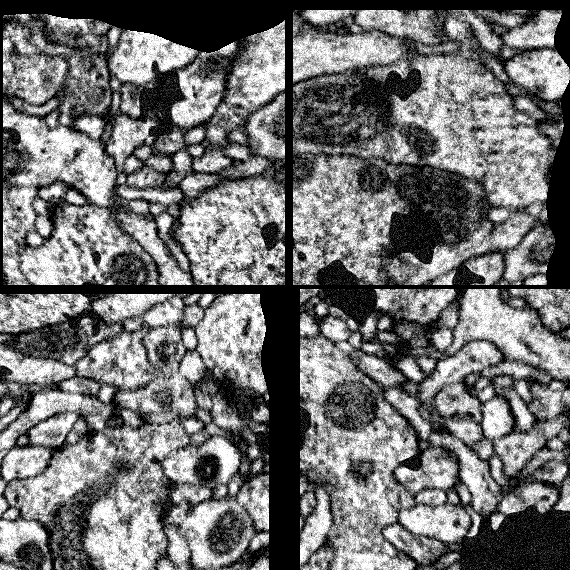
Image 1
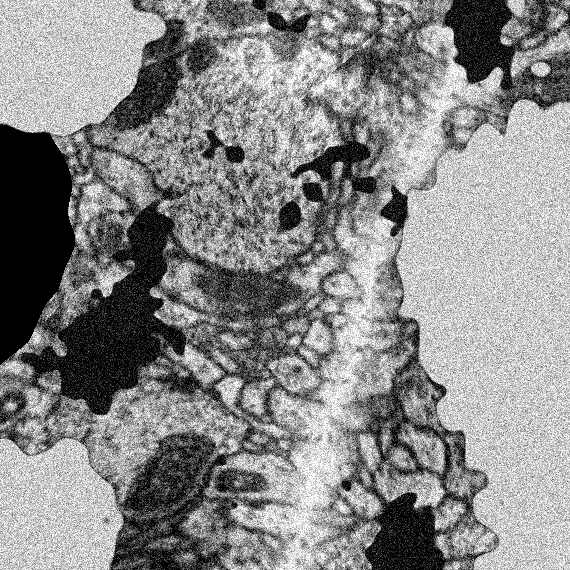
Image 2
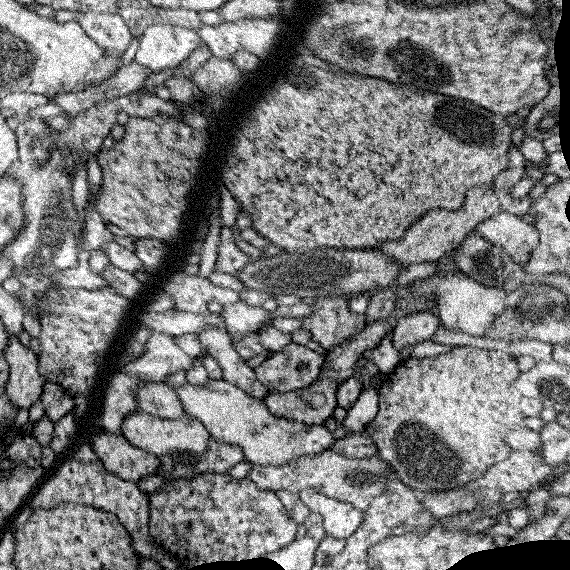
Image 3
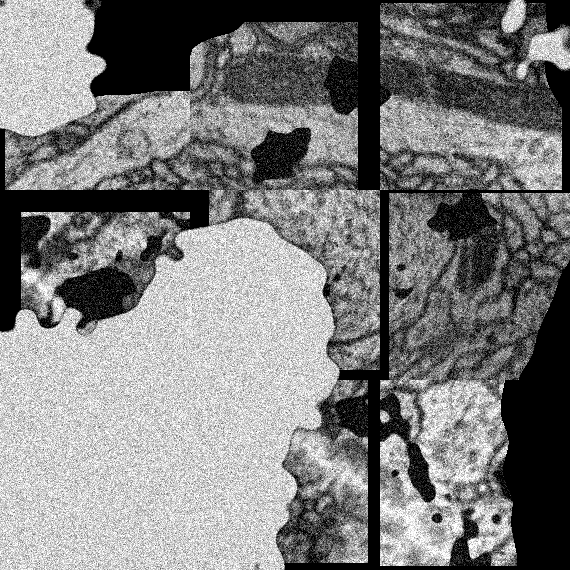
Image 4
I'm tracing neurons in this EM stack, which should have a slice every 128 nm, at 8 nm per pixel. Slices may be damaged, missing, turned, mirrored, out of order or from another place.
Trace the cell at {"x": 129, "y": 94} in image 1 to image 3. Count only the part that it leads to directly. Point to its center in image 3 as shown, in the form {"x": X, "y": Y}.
{"x": 258, "y": 5}

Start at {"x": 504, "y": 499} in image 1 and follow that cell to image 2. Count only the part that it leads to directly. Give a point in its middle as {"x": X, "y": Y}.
{"x": 298, "y": 416}

